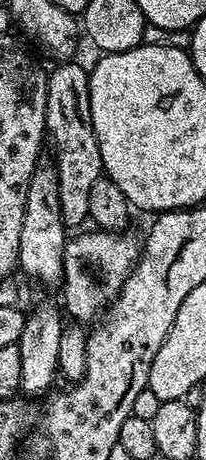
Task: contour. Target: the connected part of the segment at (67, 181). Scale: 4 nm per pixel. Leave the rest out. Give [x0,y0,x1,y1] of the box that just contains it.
[46,60,104,228]

